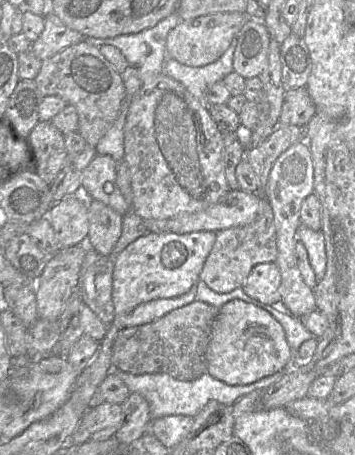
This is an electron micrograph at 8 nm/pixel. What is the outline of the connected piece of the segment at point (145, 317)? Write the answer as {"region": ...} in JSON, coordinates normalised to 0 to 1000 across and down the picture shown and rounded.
{"region":[[[549,622],[527,644],[510,651],[451,655],[400,666],[352,692],[324,692],[313,714],[321,714],[338,727],[349,721],[425,710],[493,679],[546,664],[552,635]]]}

